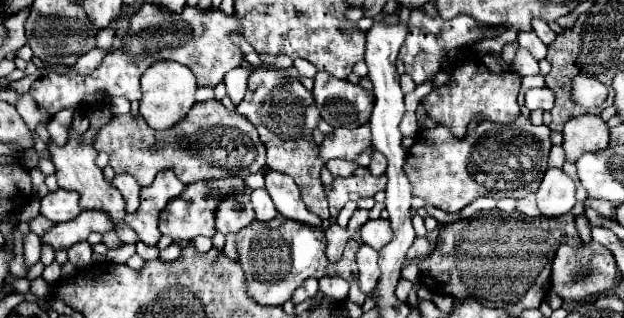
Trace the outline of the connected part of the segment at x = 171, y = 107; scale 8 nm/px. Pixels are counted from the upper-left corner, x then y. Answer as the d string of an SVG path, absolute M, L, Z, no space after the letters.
M161 61L143 73L141 89L143 89L143 97L139 101L141 103L141 117L147 121L147 125L151 129L163 131L163 129L175 127L181 119L187 117L191 105L195 103L197 83L195 83L195 75L185 65L179 65L173 61Z

